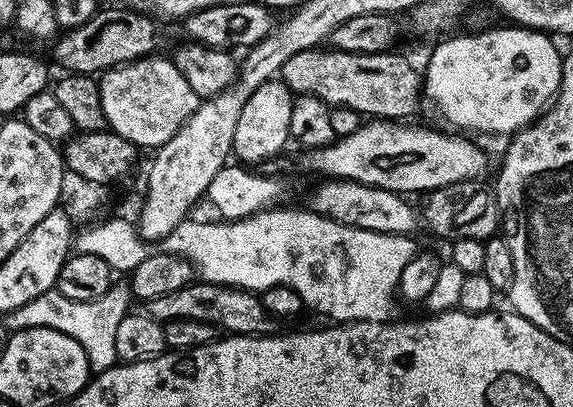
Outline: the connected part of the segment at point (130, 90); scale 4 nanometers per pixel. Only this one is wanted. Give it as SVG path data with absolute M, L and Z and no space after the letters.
M150 55L140 57L138 61L132 61L126 65L116 65L114 69L108 69L99 77L99 99L103 99L103 115L108 128L114 133L123 135L131 144L142 150L156 151L160 149L171 135L179 131L179 127L190 115L197 110L199 99L195 91L191 91L187 79L179 75L179 67L168 56Z

